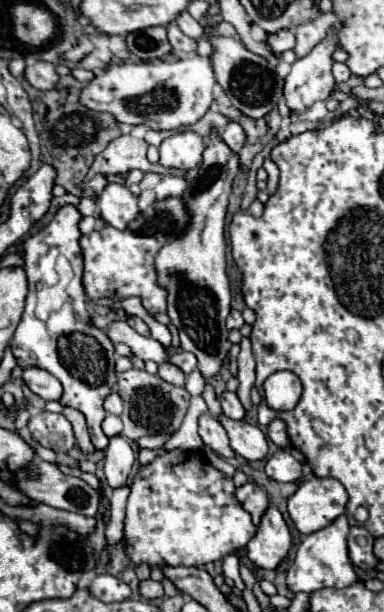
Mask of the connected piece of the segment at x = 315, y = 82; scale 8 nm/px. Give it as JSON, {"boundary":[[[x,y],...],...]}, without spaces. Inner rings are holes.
{"boundary":[[[341,24],[333,26],[329,30],[329,34],[303,58],[299,58],[293,66],[291,66],[291,72],[287,74],[285,78],[285,88],[283,88],[283,94],[285,94],[285,100],[287,100],[287,106],[291,110],[301,110],[305,106],[311,106],[315,104],[317,100],[325,100],[331,96],[333,88],[335,88],[335,78],[331,74],[331,66],[333,66],[333,52],[337,50],[337,30],[339,30]]]}

